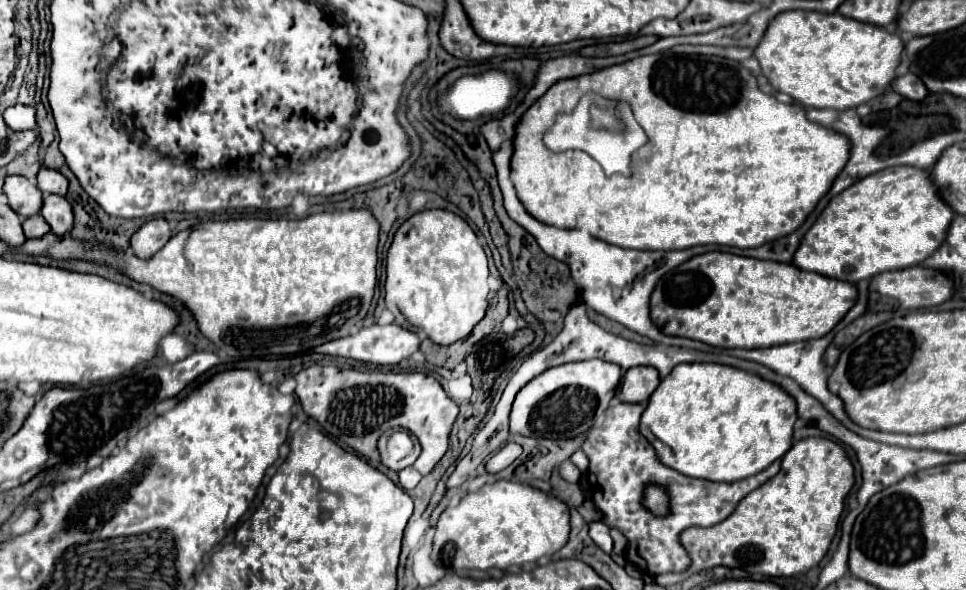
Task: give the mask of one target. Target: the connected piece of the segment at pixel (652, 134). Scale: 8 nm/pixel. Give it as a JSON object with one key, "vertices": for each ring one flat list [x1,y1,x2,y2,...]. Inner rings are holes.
{"vertices":[[642,55,568,81,562,79,520,121,514,135,510,177,524,209,540,223,582,229,626,249,672,251,708,243,738,249,760,247,798,229,848,161,848,139,844,135,808,121,800,105,784,105,758,91,756,79,748,69,738,61,716,55],[588,91,632,105,638,125,648,135,648,145,634,155,634,177,614,175,614,179,608,179,586,153,552,153,544,147,542,135,548,119,554,113,570,111,580,95]]}

